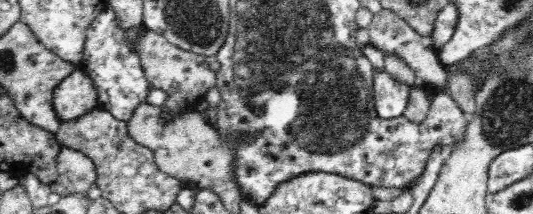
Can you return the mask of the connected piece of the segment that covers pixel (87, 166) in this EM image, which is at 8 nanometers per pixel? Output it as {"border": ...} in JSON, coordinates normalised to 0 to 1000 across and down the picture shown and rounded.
{"border":[[[116,692],[107,748],[109,832],[124,907],[163,907],[182,836],[180,780],[154,710]]]}

